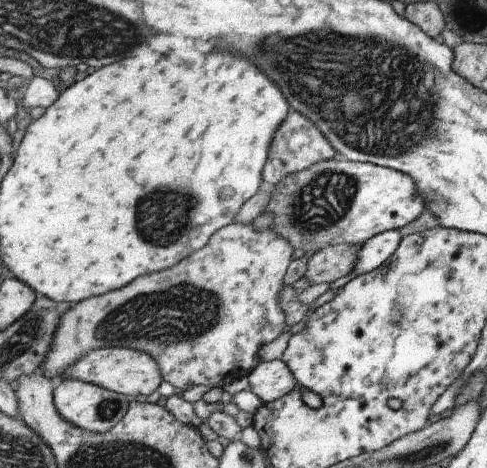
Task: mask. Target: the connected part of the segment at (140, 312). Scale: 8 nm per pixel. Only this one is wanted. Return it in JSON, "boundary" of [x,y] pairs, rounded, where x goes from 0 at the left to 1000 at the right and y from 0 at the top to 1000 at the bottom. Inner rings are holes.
{"boundary":[[[468,479],[439,496],[427,515],[402,536],[384,545],[374,558],[366,558],[357,571],[337,575],[337,579],[320,579],[320,583],[304,583],[292,592],[279,592],[275,600],[267,600],[263,609],[246,613],[242,622],[222,622],[209,626],[201,635],[185,635],[172,639],[164,647],[156,645],[136,660],[121,677],[119,690],[113,694],[103,733],[92,761],[80,776],[84,793],[82,801],[103,812],[107,821],[119,823],[136,808],[138,788],[162,765],[179,756],[183,750],[201,744],[267,744],[298,750],[316,765],[316,771],[326,784],[331,810],[343,814],[355,827],[368,827],[374,833],[398,827],[398,823],[460,823],[474,810],[489,810],[497,799],[507,801],[517,793],[520,784],[528,778],[530,741],[536,733],[559,729],[573,712],[579,709],[583,692],[583,669],[575,656],[567,652],[567,626],[571,618],[581,613],[579,592],[595,558],[595,541],[602,532],[587,513],[573,509],[569,500],[554,487],[542,489],[538,498],[522,498],[511,479]]]}

